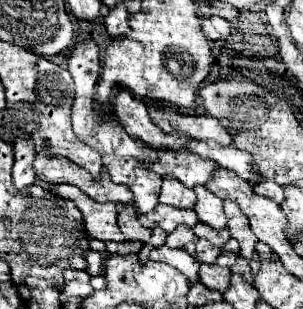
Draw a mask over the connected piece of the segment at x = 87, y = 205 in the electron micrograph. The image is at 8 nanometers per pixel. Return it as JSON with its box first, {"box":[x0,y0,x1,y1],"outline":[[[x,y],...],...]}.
{"box":[57,185,125,241],"outline":[[[59,185],[57,195],[71,199],[85,217],[85,229],[93,239],[101,241],[125,241],[123,233],[117,225],[117,205],[115,203],[99,203],[85,195],[81,189],[71,185]]]}

